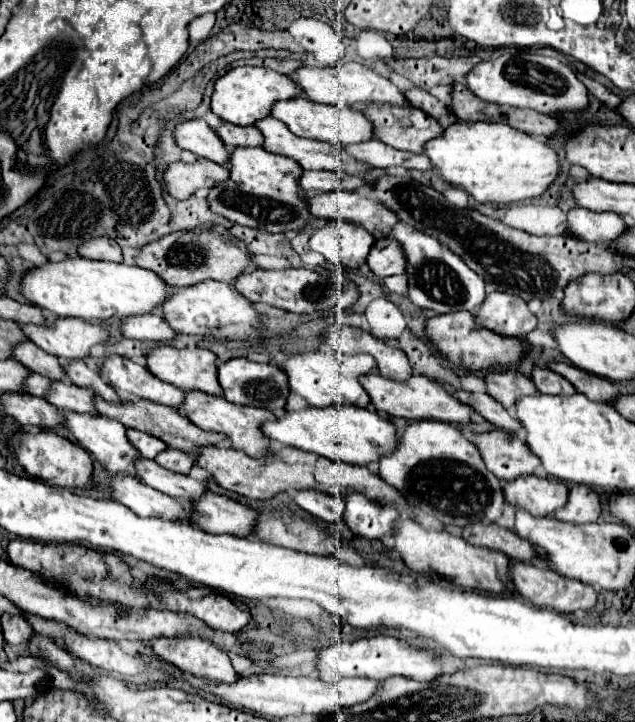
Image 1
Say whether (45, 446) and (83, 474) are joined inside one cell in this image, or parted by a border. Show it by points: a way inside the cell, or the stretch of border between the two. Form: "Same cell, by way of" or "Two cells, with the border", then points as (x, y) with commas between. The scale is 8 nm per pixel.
Same cell, by way of (64, 459)

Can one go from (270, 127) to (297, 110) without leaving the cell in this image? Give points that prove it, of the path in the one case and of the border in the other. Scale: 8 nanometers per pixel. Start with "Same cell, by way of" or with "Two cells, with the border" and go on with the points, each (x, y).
Two cells, with the border (270, 115), (284, 122), (287, 128), (292, 130), (297, 136), (330, 142), (331, 144), (345, 147)

